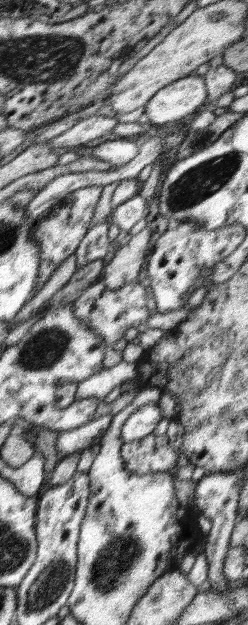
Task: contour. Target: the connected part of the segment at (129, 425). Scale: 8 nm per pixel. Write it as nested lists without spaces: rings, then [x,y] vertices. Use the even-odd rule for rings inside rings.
[[[158,402],[141,406],[124,421],[121,430],[123,442],[129,443],[134,440],[140,440],[152,434],[162,418]]]

